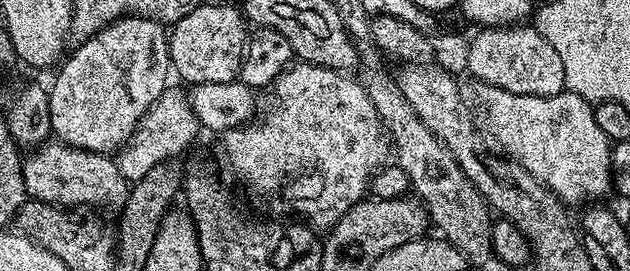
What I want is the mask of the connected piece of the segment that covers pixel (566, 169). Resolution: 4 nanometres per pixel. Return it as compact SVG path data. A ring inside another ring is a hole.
M496 86L488 91L489 124L493 127L498 146L502 148L500 151L508 159L523 165L542 186L551 189L567 206L585 206L590 202L604 201L601 199L613 188L613 144L608 134L601 129L590 101L568 90L554 96L519 94Z

